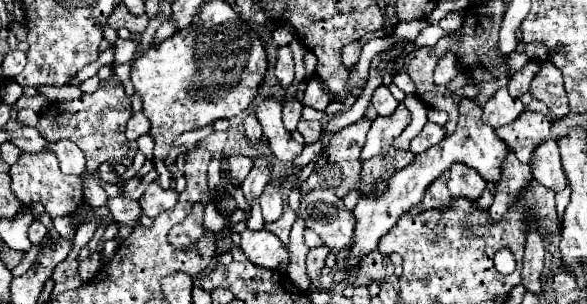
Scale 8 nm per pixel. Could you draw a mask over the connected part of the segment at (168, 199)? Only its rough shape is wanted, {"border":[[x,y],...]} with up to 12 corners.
{"border":[[148,184],[140,198],[142,212],[156,218],[178,202],[174,188]]}

